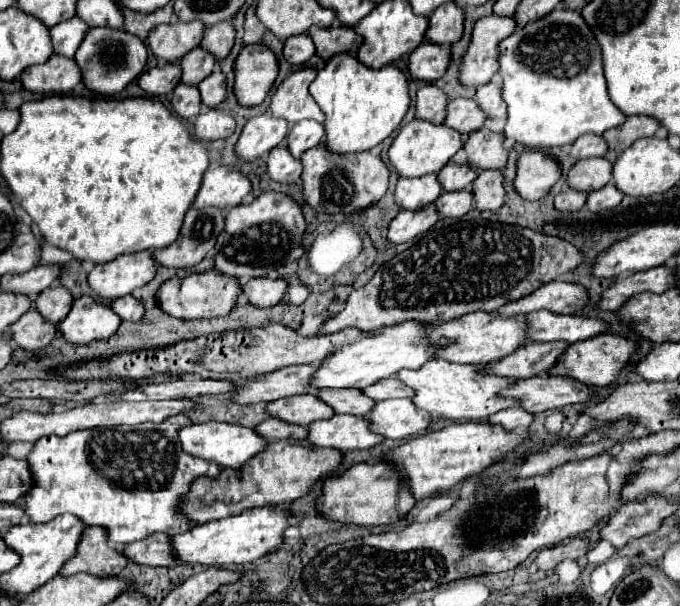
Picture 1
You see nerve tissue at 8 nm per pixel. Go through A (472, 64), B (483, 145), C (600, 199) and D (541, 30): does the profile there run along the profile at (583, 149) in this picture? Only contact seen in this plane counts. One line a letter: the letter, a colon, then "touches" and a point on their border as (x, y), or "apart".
A: apart
B: apart
C: apart
D: touches (583, 134)

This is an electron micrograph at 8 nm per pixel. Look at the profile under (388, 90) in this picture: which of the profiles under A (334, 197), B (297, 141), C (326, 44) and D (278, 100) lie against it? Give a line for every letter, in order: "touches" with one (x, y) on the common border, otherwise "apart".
A: touches (343, 153)
B: touches (324, 131)
C: touches (341, 52)
D: touches (315, 100)

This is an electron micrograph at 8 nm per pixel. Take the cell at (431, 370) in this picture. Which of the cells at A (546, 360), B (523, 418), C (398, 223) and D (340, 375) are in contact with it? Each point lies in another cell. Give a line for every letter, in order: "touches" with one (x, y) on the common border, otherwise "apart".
A: touches (493, 374)
B: touches (500, 410)
C: apart
D: touches (410, 368)

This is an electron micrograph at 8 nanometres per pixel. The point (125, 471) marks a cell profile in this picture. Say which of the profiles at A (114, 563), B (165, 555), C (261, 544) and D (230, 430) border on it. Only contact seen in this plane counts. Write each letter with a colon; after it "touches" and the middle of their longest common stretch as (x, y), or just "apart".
A: touches (106, 535)
B: touches (144, 538)
C: touches (183, 532)
D: touches (192, 454)

